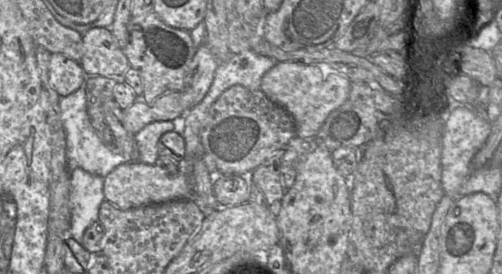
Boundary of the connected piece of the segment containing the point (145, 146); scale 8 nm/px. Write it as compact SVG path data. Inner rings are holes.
M181 119L169 121L155 121L147 124L134 135L138 150L138 161L154 165L159 157L158 141L160 137L169 131L181 133Z

